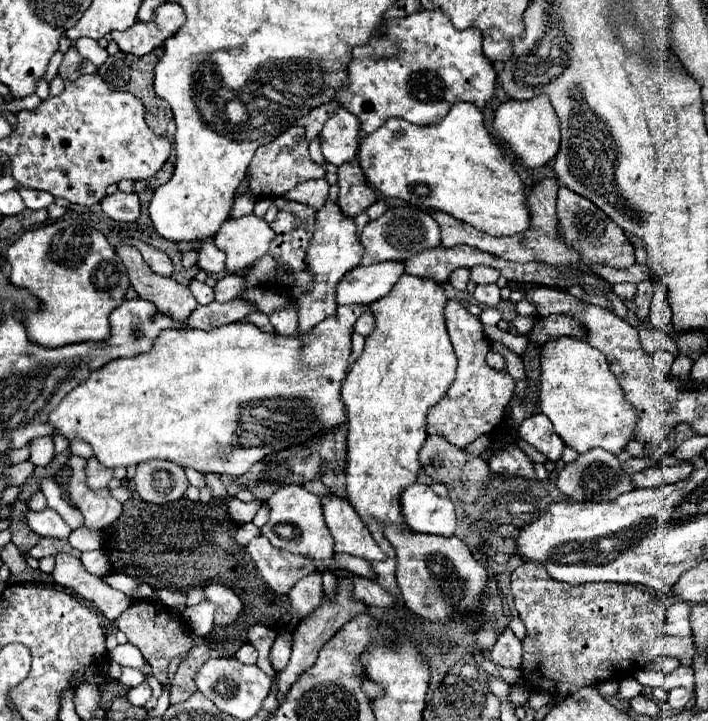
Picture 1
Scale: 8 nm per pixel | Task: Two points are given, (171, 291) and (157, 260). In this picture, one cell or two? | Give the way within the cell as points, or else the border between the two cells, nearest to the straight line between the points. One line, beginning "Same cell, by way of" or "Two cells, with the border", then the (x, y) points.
Two cells, with the border (125, 240), (127, 243), (133, 244), (140, 249), (142, 258), (156, 274), (163, 277), (173, 277)

